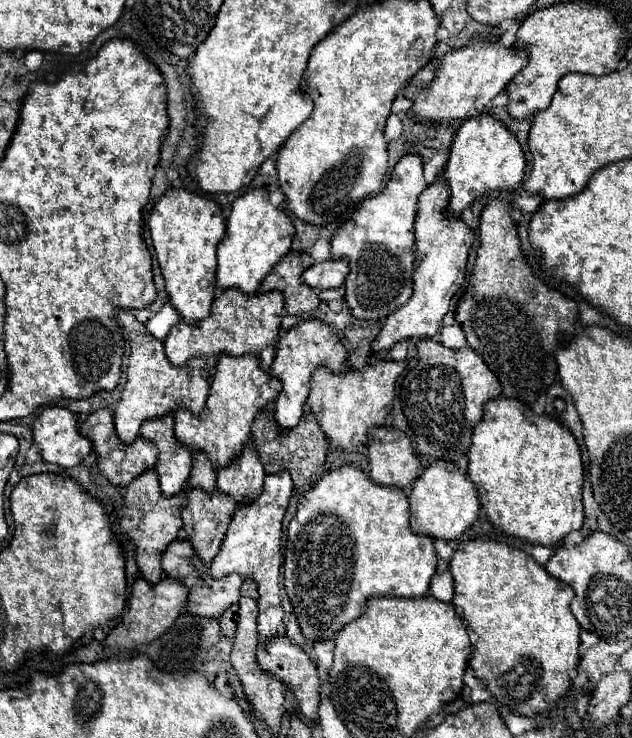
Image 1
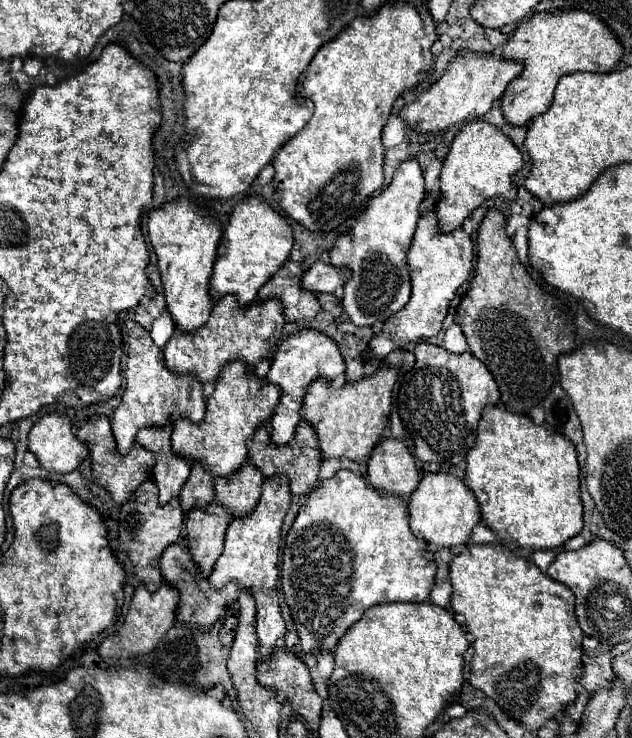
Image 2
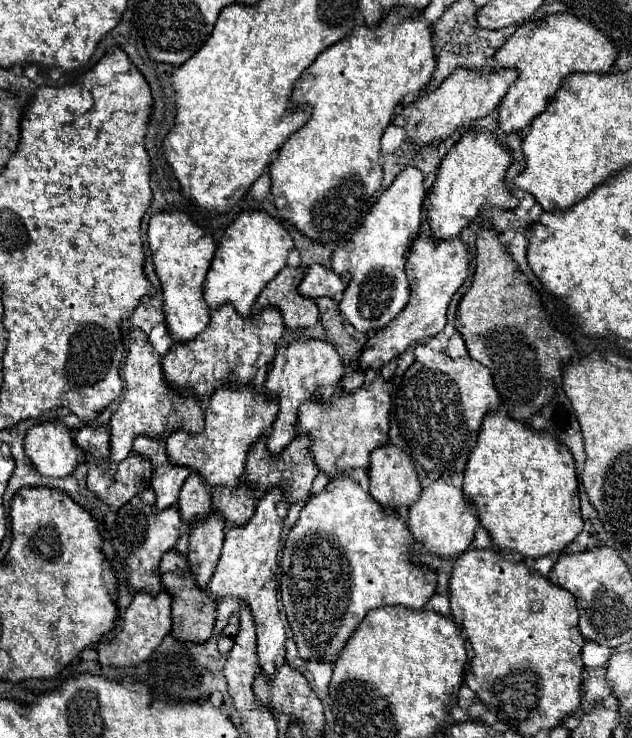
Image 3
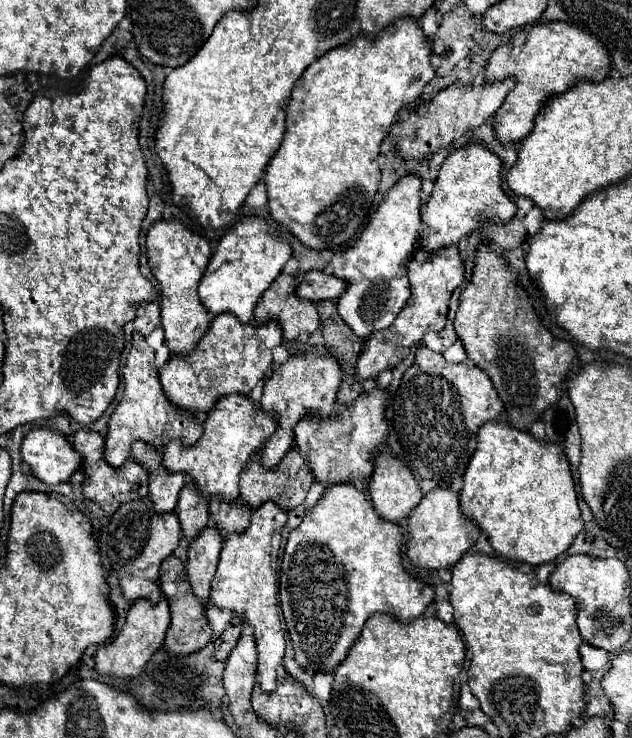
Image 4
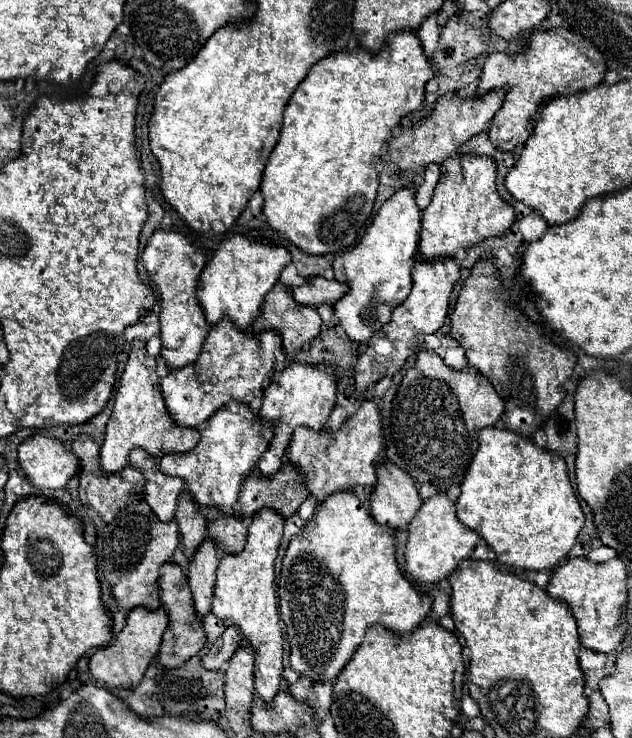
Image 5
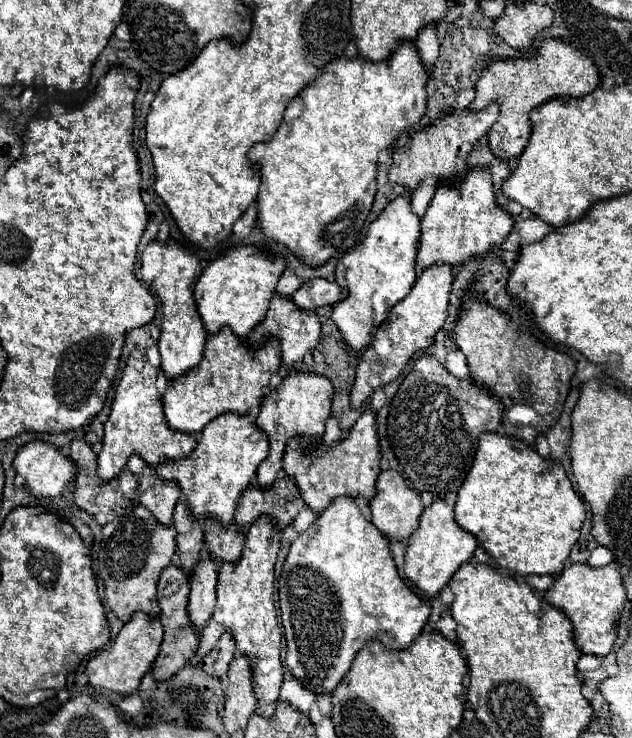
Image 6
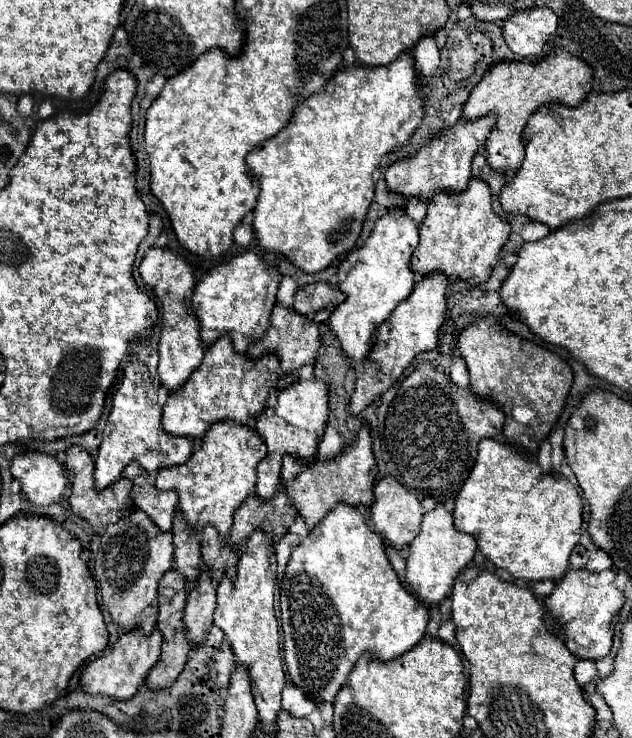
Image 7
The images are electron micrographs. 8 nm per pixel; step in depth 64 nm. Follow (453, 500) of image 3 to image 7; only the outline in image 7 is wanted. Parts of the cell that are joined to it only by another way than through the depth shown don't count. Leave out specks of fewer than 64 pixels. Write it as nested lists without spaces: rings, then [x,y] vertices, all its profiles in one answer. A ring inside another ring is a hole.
[[[442,504],[434,510],[426,512],[422,518],[420,534],[408,546],[406,560],[406,582],[408,586],[428,604],[440,604],[442,598],[452,594],[454,576],[466,568],[476,552],[476,540],[470,534],[462,534],[454,528],[452,512],[448,512]]]

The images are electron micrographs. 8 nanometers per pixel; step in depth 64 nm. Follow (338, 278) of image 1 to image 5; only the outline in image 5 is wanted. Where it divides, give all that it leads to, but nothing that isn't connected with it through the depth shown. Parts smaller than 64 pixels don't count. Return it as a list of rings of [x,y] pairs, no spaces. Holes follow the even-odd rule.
[[[310,276],[306,282],[298,288],[292,290],[292,296],[298,304],[310,304],[310,306],[320,306],[322,302],[336,304],[346,292],[346,286],[340,284],[338,280],[326,280],[324,276]]]

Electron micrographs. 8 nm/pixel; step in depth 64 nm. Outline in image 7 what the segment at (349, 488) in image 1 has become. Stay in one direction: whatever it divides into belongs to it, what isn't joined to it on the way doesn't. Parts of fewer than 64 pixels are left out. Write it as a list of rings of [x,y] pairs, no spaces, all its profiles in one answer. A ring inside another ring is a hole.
[[[338,504],[334,510],[328,512],[328,516],[324,516],[310,532],[308,536],[292,550],[292,556],[290,556],[290,562],[286,566],[286,572],[284,572],[284,578],[282,578],[282,584],[280,584],[280,612],[282,612],[282,628],[284,628],[284,662],[286,662],[286,668],[288,668],[288,674],[290,674],[290,680],[308,696],[312,698],[314,702],[334,702],[336,698],[336,692],[338,688],[346,682],[348,674],[352,672],[356,660],[364,654],[364,652],[372,652],[376,658],[380,660],[390,660],[390,658],[396,658],[396,656],[402,656],[404,652],[408,652],[410,648],[414,648],[424,632],[426,632],[426,624],[428,624],[428,610],[426,606],[416,600],[398,580],[394,568],[390,566],[390,560],[386,556],[386,550],[384,550],[384,540],[380,534],[376,534],[368,524],[366,524],[366,518],[360,514],[358,508],[352,508],[348,504]]]

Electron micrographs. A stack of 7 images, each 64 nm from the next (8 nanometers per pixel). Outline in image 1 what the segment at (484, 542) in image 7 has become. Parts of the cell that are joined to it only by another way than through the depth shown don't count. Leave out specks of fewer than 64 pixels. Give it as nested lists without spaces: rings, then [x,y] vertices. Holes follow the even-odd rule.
[[[498,396],[484,404],[484,416],[472,432],[472,446],[468,450],[468,476],[478,490],[480,504],[490,522],[506,534],[530,544],[556,546],[568,532],[582,528],[584,464],[580,446],[574,434],[558,420],[548,414],[534,414],[520,400]]]

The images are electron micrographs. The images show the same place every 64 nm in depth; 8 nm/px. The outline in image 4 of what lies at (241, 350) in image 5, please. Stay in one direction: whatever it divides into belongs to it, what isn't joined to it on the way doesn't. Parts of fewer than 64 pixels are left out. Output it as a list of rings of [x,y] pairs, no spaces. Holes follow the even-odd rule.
[[[222,312],[212,320],[208,332],[188,356],[174,354],[162,366],[162,388],[170,402],[202,416],[224,394],[250,394],[256,382],[268,376],[268,368],[272,366],[272,348],[278,344],[282,344],[282,328],[276,320],[268,320],[268,324],[258,326],[242,324],[230,312]]]

